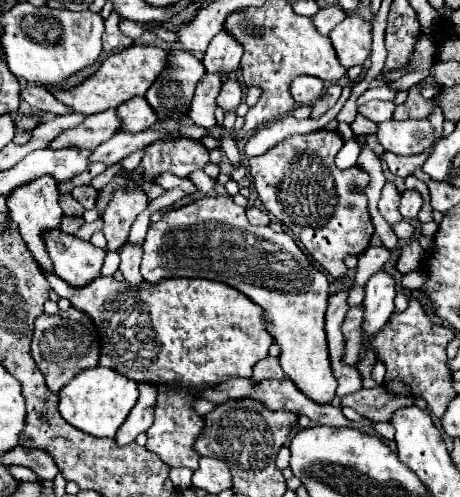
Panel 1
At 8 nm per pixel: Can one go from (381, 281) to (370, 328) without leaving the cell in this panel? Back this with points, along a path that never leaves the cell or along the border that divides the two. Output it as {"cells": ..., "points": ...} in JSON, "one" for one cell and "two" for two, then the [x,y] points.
{"cells":"one","points":[[381,314]]}

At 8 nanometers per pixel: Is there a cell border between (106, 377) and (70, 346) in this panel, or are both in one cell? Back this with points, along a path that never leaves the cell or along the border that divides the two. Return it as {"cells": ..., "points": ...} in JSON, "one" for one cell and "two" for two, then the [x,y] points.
{"cells":"two","points":[[58,393],[63,386],[74,380],[79,375],[79,372],[85,371],[87,368],[96,368],[100,365]]}

